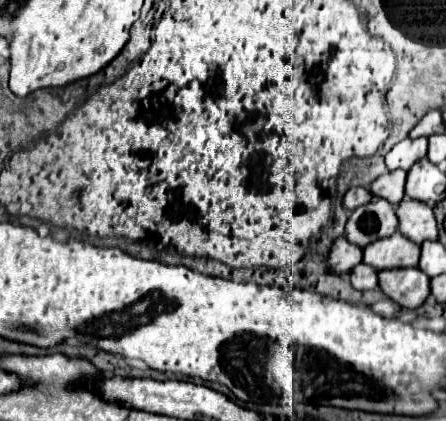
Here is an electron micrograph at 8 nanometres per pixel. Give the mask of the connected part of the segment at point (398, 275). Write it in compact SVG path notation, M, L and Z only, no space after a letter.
M419 268L379 272L379 288L401 308L419 308L429 296L429 278Z

